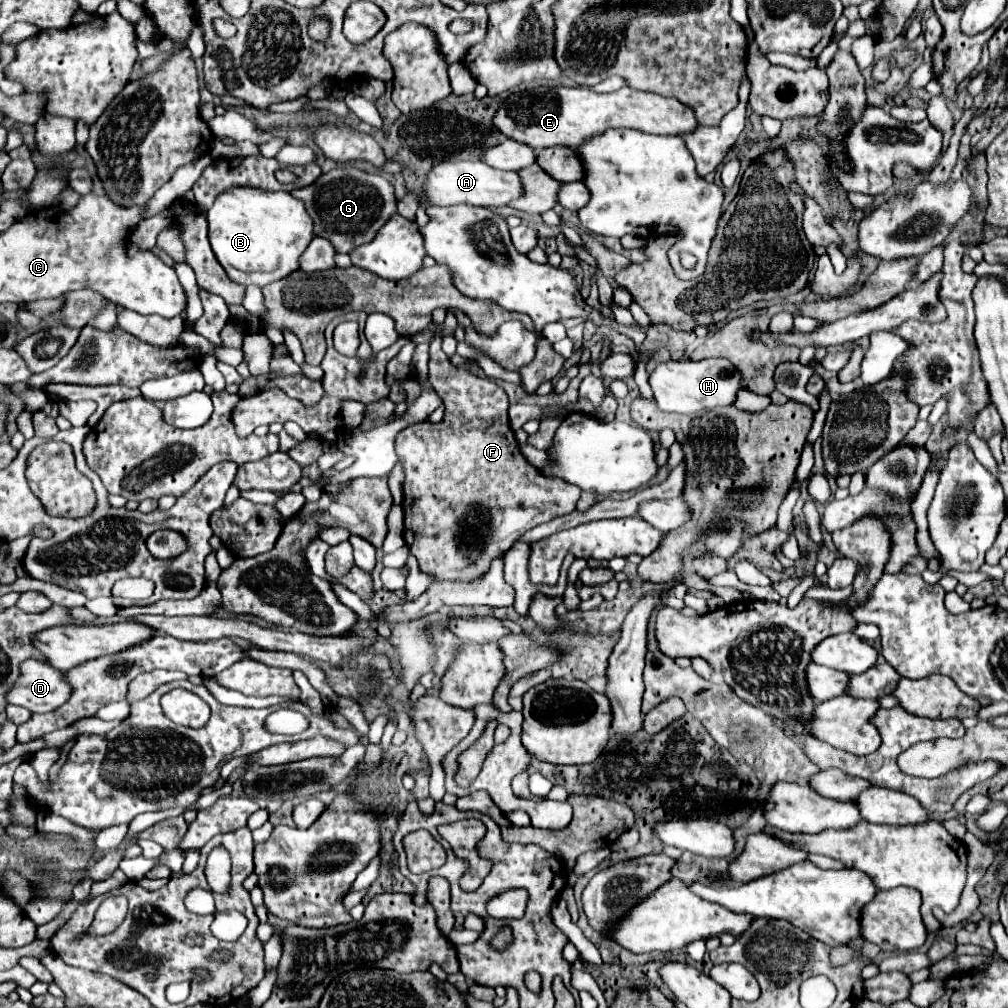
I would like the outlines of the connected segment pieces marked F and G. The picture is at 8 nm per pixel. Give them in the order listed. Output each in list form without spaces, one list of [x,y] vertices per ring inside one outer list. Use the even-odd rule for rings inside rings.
[[[433,337],[431,345],[429,345],[429,381],[431,381],[433,389],[437,391],[437,395],[443,399],[443,405],[445,405],[445,417],[443,417],[443,421],[439,421],[439,423],[425,421],[425,423],[409,425],[403,431],[399,431],[397,441],[395,441],[397,455],[403,459],[403,465],[405,465],[405,485],[403,485],[403,491],[405,491],[405,499],[403,499],[403,511],[405,511],[403,538],[410,548],[411,553],[417,557],[419,569],[423,573],[431,575],[435,579],[435,583],[443,583],[443,581],[475,581],[475,579],[481,579],[489,571],[491,561],[497,559],[497,557],[501,557],[517,539],[523,537],[525,531],[529,531],[529,529],[533,529],[533,527],[537,527],[541,523],[547,523],[549,519],[555,519],[555,517],[561,517],[561,515],[571,513],[575,509],[577,501],[579,501],[581,489],[565,483],[563,479],[545,479],[543,475],[539,475],[539,471],[533,465],[527,463],[527,459],[519,451],[519,443],[515,439],[515,433],[509,427],[509,417],[507,417],[509,403],[507,403],[505,391],[495,381],[481,379],[481,377],[473,375],[469,369],[465,369],[465,367],[455,367],[449,361],[449,357],[443,353],[443,349],[441,349],[441,337]]]
[[[337,167],[323,173],[315,183],[293,189],[291,195],[305,203],[315,225],[313,233],[329,239],[337,253],[349,253],[355,245],[373,239],[375,231],[385,225],[385,219],[395,213],[395,195],[389,181],[377,173],[365,173],[353,167]]]

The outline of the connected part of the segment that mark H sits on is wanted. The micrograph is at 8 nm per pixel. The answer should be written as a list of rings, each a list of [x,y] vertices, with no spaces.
[[[727,359],[705,361],[665,361],[659,363],[649,375],[653,397],[661,411],[693,415],[703,409],[727,407],[735,401],[739,387],[739,371]]]

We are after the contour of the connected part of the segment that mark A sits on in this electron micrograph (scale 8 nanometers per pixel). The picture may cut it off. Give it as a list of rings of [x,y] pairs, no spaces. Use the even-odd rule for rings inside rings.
[[[449,161],[439,163],[433,169],[429,169],[425,183],[423,183],[423,201],[417,207],[415,221],[419,225],[425,225],[425,209],[433,205],[455,205],[455,203],[469,203],[469,205],[481,205],[481,207],[505,207],[511,199],[517,199],[521,195],[521,181],[519,175],[513,171],[497,171],[481,161]]]

